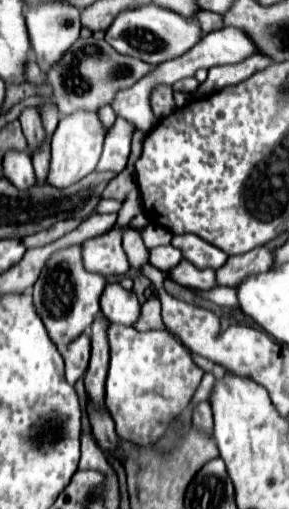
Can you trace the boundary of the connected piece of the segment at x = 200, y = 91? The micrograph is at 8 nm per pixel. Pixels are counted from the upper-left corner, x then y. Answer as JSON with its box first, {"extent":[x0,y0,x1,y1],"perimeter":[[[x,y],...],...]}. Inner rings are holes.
{"extent":[193,53,271,98],"perimeter":[[[255,53],[239,64],[229,64],[223,66],[215,66],[208,70],[207,79],[200,84],[196,92],[193,92],[193,98],[203,98],[225,88],[225,86],[233,86],[239,84],[241,80],[249,78],[251,74],[267,68],[271,64],[271,58]]]}

